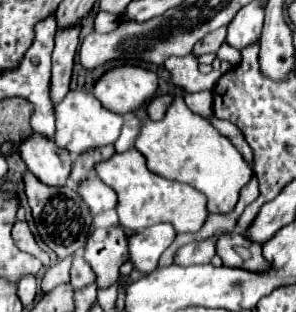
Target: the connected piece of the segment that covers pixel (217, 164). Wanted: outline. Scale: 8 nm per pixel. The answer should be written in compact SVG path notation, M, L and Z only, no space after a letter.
M180 93L174 95L174 103L162 121L144 121L136 149L146 157L152 173L186 183L204 193L210 201L210 213L230 213L238 203L240 189L252 179L252 169L230 139L210 121L190 111Z

